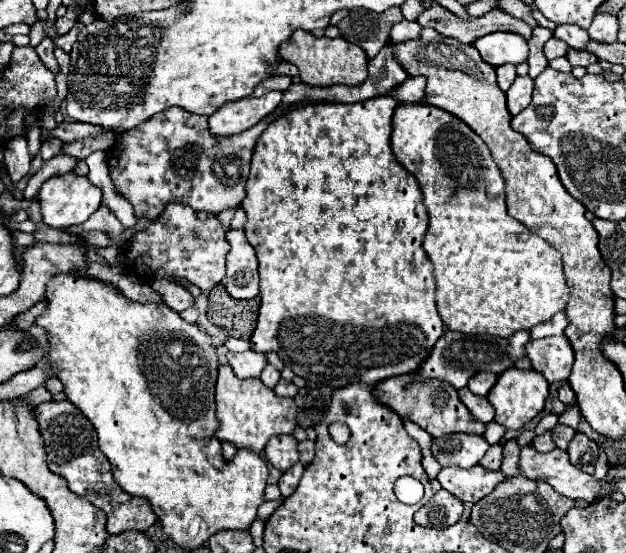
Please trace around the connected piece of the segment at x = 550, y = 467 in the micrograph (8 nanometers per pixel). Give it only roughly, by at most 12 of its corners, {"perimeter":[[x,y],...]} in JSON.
{"perimeter":[[523,446],[519,470],[571,500],[597,500],[601,480],[559,448]]}

